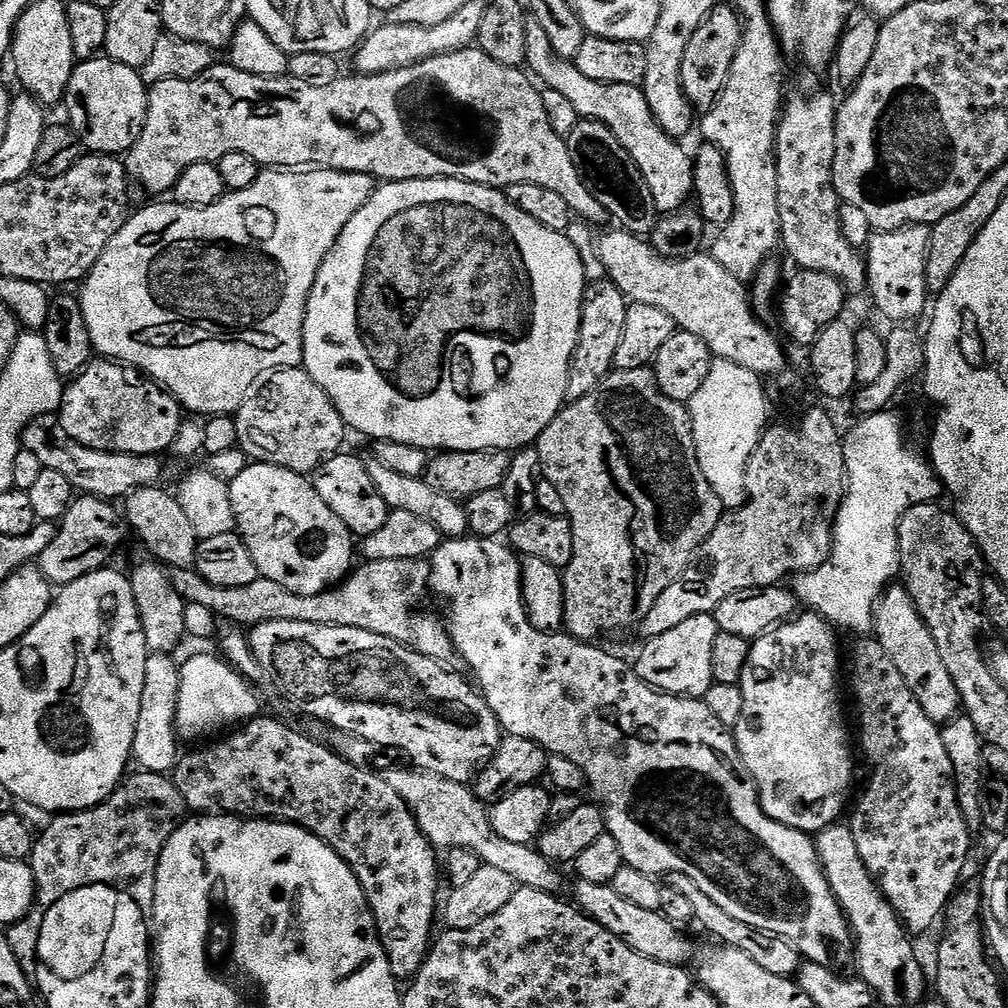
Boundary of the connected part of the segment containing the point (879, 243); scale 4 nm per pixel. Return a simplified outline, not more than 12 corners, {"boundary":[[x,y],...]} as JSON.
{"boundary":[[927,224],[873,231],[867,295],[892,322],[930,304]]}

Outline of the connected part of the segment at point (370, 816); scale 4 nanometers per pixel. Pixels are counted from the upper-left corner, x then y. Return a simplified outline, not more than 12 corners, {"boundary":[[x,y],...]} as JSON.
{"boundary":[[257,715],[170,779],[196,814],[296,824],[364,887],[397,981],[438,852],[383,775]]}

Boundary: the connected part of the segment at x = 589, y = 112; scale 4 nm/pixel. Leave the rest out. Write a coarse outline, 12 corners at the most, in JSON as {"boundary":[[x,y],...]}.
{"boundary":[[524,21],[525,65],[622,142],[657,213],[693,195],[690,152],[643,87],[593,82]]}

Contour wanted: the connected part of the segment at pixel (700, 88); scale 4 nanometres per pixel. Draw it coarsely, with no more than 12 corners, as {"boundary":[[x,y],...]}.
{"boundary":[[717,3],[682,54],[680,85],[697,113],[722,94],[743,25]]}

